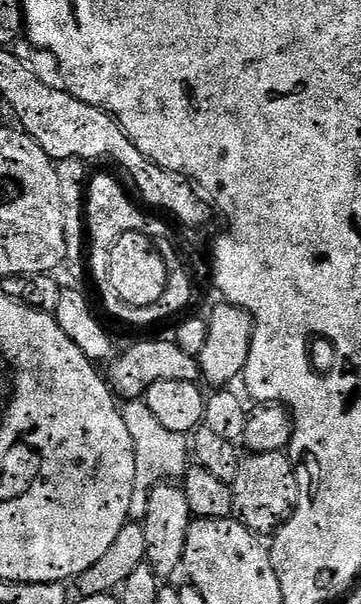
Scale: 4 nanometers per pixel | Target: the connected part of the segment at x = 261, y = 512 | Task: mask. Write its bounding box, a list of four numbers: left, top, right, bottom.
[230,450,300,536]

